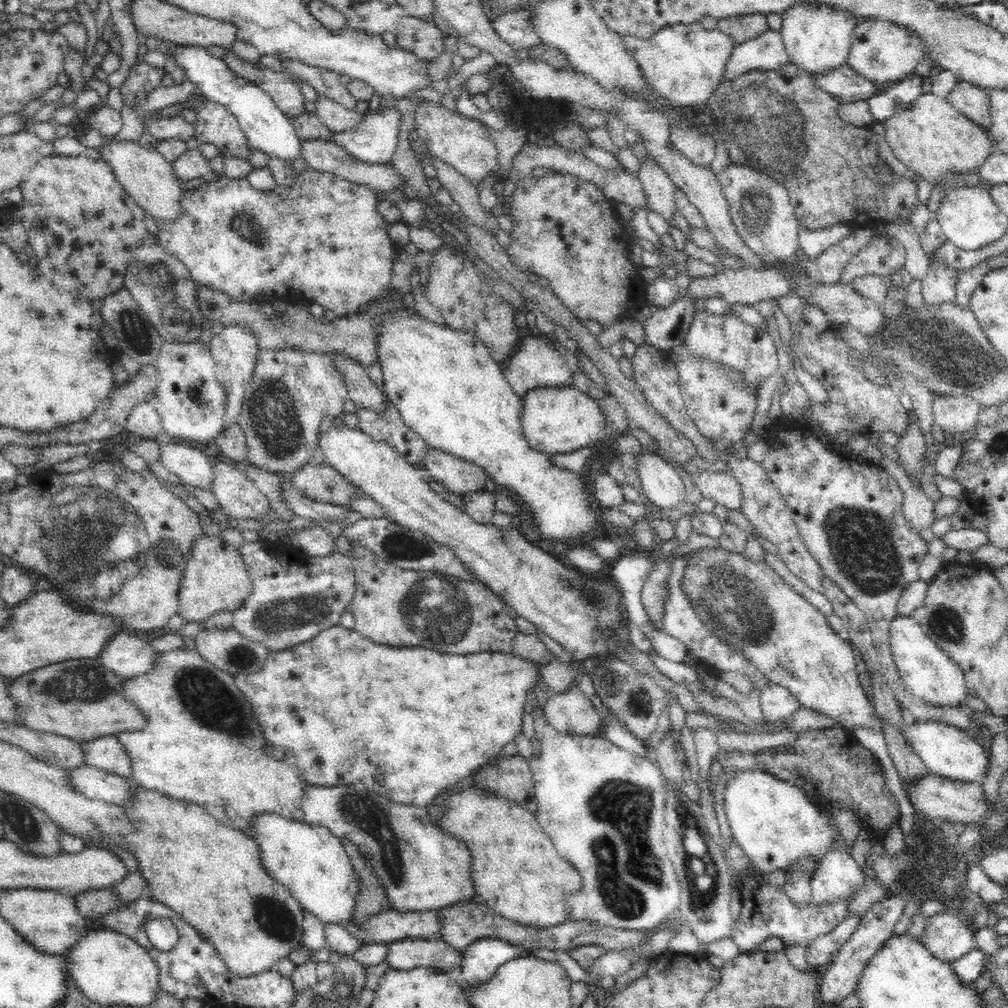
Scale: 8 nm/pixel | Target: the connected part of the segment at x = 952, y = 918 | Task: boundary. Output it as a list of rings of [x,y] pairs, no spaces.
[[[954,913],[930,914],[925,920],[924,932],[922,932],[922,943],[938,960],[952,962],[968,954],[970,949],[977,949],[975,929],[964,920],[958,918]]]

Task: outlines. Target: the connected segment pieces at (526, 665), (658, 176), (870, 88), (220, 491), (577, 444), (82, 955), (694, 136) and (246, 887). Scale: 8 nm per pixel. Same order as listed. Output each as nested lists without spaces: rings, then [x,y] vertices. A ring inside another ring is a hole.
[[[336,626],[321,630],[314,638],[283,651],[270,651],[266,664],[260,672],[252,674],[234,674],[236,687],[244,693],[244,700],[252,705],[258,725],[264,726],[264,739],[270,742],[272,747],[282,746],[286,748],[289,759],[296,766],[299,779],[309,785],[361,785],[371,789],[378,795],[396,804],[407,806],[428,807],[445,794],[449,789],[464,784],[464,782],[478,772],[490,759],[496,758],[502,747],[514,740],[514,734],[522,726],[524,716],[524,704],[526,694],[534,690],[536,678],[540,676],[540,662],[522,660],[518,655],[503,652],[477,652],[462,656],[452,654],[440,654],[432,652],[428,648],[388,648],[373,643],[355,630]]]
[[[647,154],[644,163],[638,171],[642,187],[644,187],[644,197],[650,207],[650,211],[659,213],[664,217],[664,221],[675,228],[675,204],[676,186],[668,173],[655,160]]]
[[[844,64],[831,71],[809,74],[814,83],[824,92],[830,92],[841,103],[866,100],[876,94],[878,85],[857,74],[850,66]]]
[[[223,459],[213,469],[211,492],[232,519],[257,519],[272,510],[267,496],[243,473],[241,465]]]
[[[573,385],[535,388],[522,397],[523,435],[528,444],[540,452],[574,452],[588,444],[600,444],[610,436],[610,427],[605,424],[601,400],[580,392]]]
[[[91,928],[65,956],[76,986],[88,1000],[102,1006],[147,1007],[162,992],[158,964],[152,960],[146,948],[123,933],[106,928]]]
[[[671,126],[670,130],[670,150],[692,161],[697,167],[709,167],[712,164],[716,137],[704,134],[704,131],[685,130],[684,126]]]
[[[140,787],[140,790],[136,792],[136,798],[132,799],[130,804],[123,806],[123,811],[126,816],[131,816],[132,820],[142,820],[143,824],[147,824],[147,828],[159,829],[159,832],[162,832],[163,835],[163,839],[158,839],[156,835],[152,835],[152,831],[144,831],[143,835],[137,836],[137,841],[134,841],[134,839],[129,840],[129,843],[133,844],[132,852],[138,861],[139,873],[150,885],[149,896],[147,898],[153,901],[160,901],[168,908],[172,908],[184,922],[193,926],[208,943],[212,944],[220,960],[224,961],[224,964],[229,968],[232,974],[242,977],[259,975],[264,971],[272,969],[270,966],[274,966],[280,958],[288,956],[290,950],[296,950],[296,948],[302,947],[302,937],[304,935],[302,929],[303,914],[301,904],[291,895],[290,890],[284,884],[279,883],[264,870],[259,844],[256,840],[242,831],[234,830],[228,827],[228,825],[220,824],[216,818],[206,812],[205,808],[199,805],[181,803],[180,800],[170,800],[168,796],[162,796],[160,792],[147,790],[143,787]]]

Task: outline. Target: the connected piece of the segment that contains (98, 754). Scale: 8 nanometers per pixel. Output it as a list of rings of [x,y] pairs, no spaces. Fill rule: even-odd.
[[[104,736],[83,742],[82,745],[83,756],[86,756],[88,766],[115,773],[116,776],[130,777],[131,757],[116,736]]]

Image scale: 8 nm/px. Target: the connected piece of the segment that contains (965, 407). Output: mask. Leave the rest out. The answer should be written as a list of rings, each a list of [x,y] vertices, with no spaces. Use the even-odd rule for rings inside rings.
[[[942,395],[933,400],[933,420],[946,434],[965,432],[977,424],[976,418],[982,409],[976,399],[968,398],[966,395]]]

